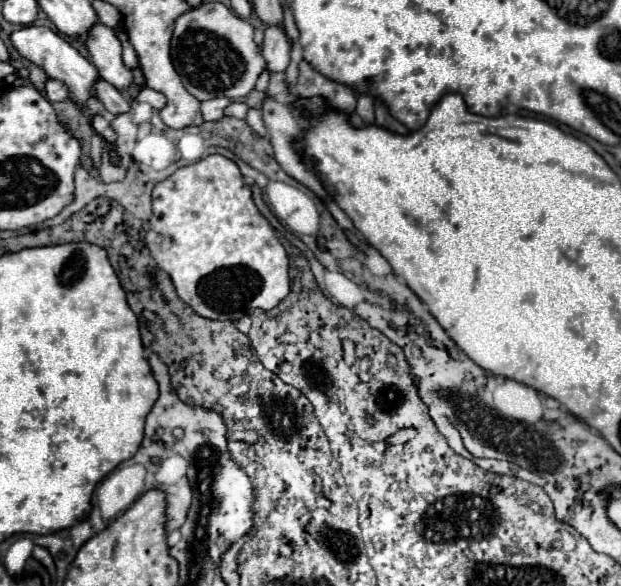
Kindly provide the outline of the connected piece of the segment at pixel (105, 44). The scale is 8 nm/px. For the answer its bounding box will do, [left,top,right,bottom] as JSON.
[85,23,133,91]

